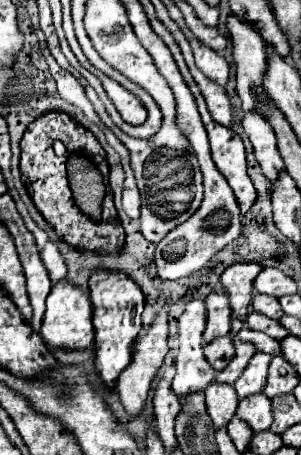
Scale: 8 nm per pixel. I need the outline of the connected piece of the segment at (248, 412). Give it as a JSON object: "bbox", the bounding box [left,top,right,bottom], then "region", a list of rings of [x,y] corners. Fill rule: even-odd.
{"bbox":[236,393,272,433],"region":[[[256,393],[250,397],[244,397],[238,405],[236,415],[246,421],[254,433],[266,431],[272,425],[272,405],[270,399],[264,393]]]}

